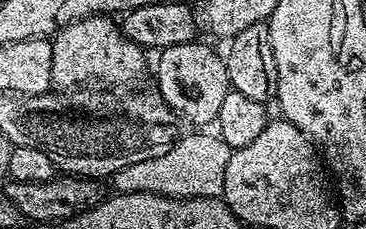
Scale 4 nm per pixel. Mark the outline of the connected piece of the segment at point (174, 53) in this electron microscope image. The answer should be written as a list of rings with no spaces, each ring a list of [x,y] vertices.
[[[200,40],[179,43],[175,47],[167,47],[156,54],[157,57],[157,82],[155,88],[160,93],[161,98],[167,102],[170,110],[177,113],[185,121],[190,121],[193,127],[209,127],[214,124],[219,115],[219,106],[223,104],[223,99],[231,91],[225,58],[220,52],[216,53],[209,45],[201,45]]]

